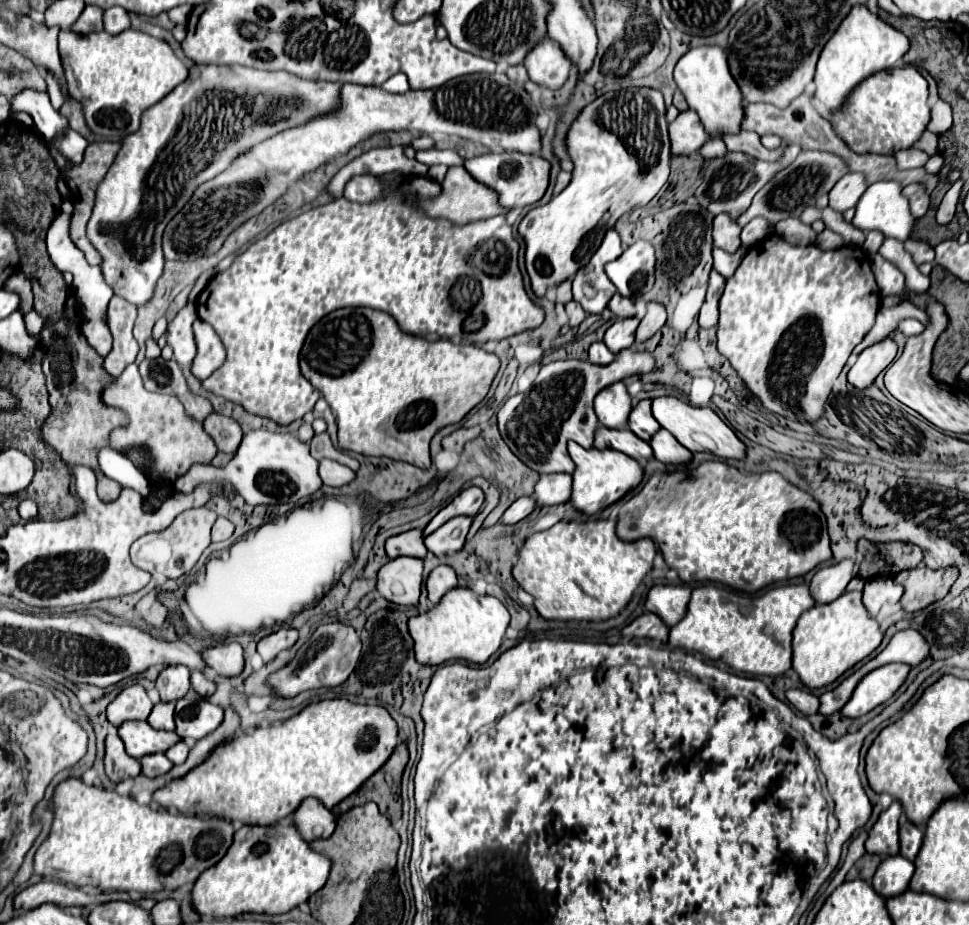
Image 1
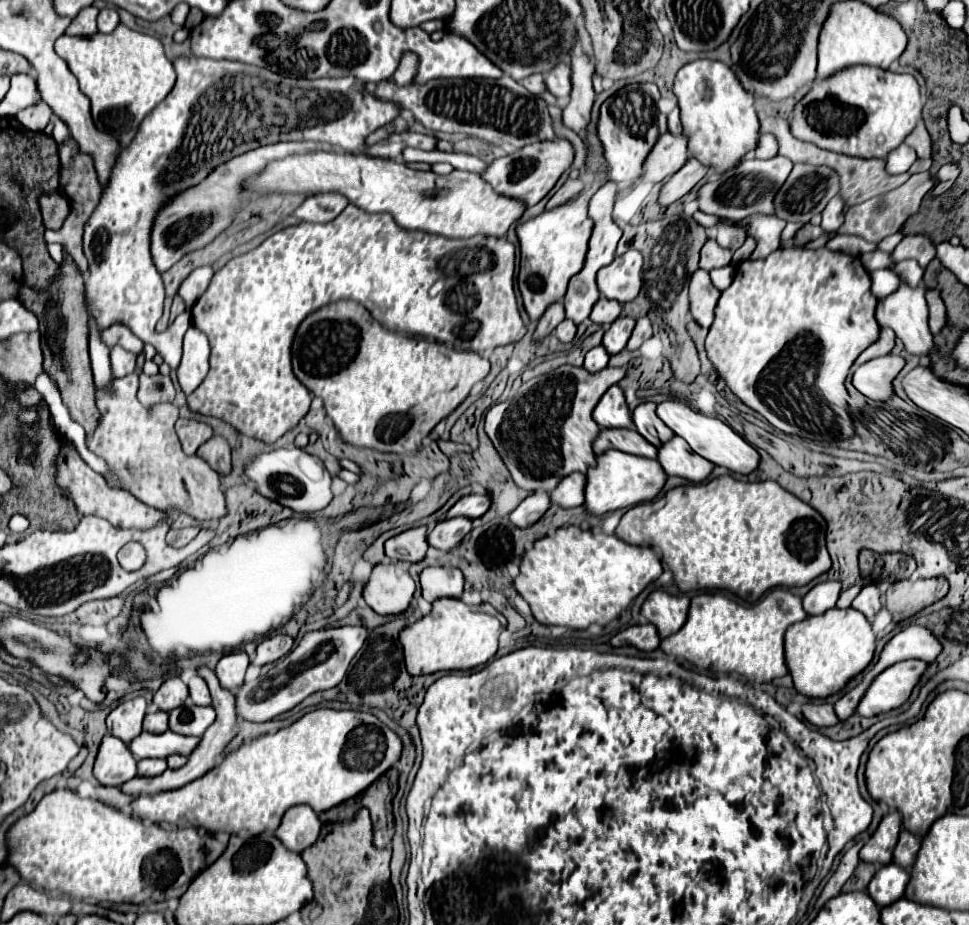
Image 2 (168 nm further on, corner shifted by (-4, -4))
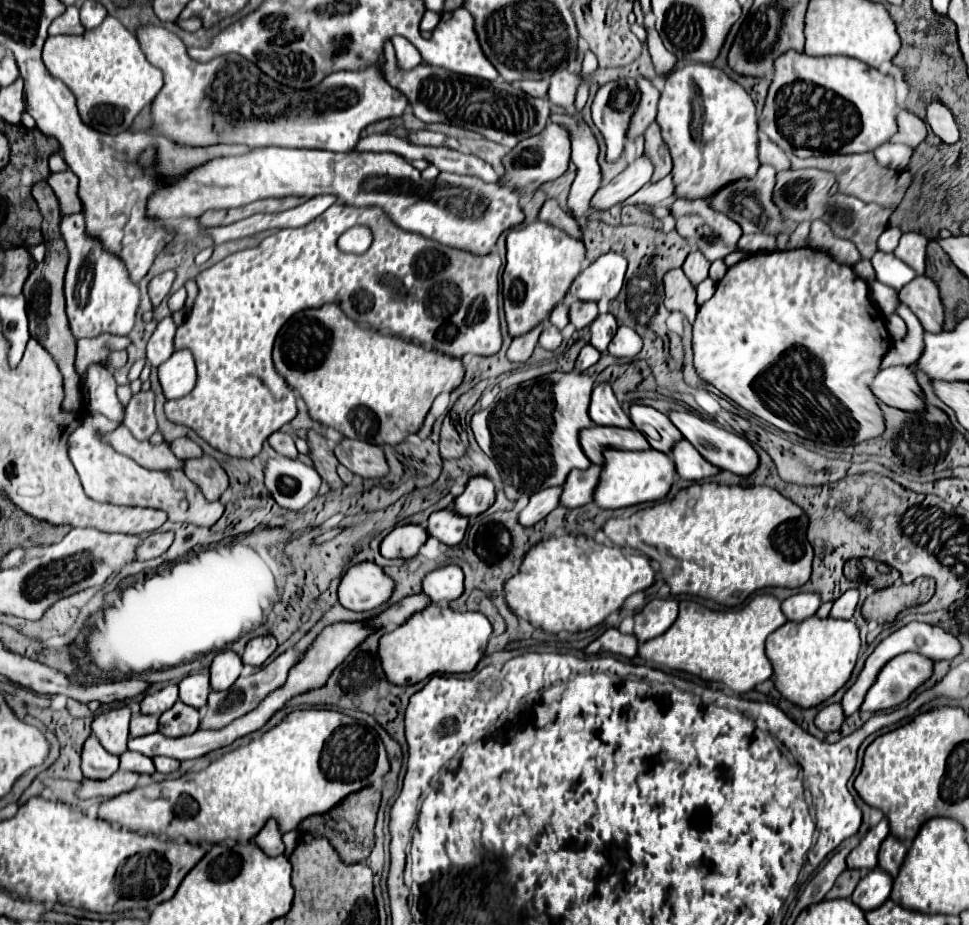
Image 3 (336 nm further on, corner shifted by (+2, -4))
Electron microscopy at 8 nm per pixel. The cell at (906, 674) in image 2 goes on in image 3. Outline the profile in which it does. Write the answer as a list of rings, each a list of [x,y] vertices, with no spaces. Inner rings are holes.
[[[918,653],[894,657],[882,668],[870,693],[866,693],[862,711],[874,713],[898,707],[932,675],[932,665],[930,659]]]

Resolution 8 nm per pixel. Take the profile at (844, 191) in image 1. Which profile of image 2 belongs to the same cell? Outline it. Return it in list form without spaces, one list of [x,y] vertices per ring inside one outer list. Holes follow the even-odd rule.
[[[840,195],[832,197],[832,201],[826,205],[826,209],[822,211],[822,229],[826,233],[834,233],[840,229],[840,225],[844,223],[844,199]]]

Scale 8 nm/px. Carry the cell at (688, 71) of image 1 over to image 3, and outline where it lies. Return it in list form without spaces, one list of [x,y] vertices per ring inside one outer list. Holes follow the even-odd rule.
[[[690,63],[682,69],[676,69],[662,89],[658,101],[658,117],[662,141],[666,143],[672,157],[672,181],[674,197],[684,199],[708,199],[720,191],[724,185],[730,185],[738,179],[752,179],[760,167],[758,161],[758,125],[756,125],[756,107],[752,97],[744,91],[742,85],[732,81],[724,71],[706,65]]]

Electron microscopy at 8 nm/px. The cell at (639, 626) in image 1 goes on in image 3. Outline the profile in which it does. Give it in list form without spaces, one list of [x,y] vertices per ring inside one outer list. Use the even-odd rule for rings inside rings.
[[[606,629],[596,641],[592,641],[586,649],[584,649],[588,655],[592,653],[602,653],[602,651],[608,651],[608,653],[614,653],[614,655],[622,655],[622,657],[628,657],[632,659],[638,651],[638,641],[634,635],[624,635],[620,633],[618,629]]]

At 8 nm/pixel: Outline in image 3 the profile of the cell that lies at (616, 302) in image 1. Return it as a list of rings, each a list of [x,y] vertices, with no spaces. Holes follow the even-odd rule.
[[[574,301],[574,303],[570,305],[570,311],[568,311],[568,319],[570,319],[570,323],[572,323],[576,329],[588,327],[590,321],[594,321],[596,315],[598,315],[596,303],[590,303],[590,301]]]

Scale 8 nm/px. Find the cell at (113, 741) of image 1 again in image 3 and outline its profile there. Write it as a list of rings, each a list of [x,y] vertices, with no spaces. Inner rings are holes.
[[[90,735],[82,745],[82,773],[86,779],[106,779],[118,771],[118,757],[106,753],[100,741]]]

